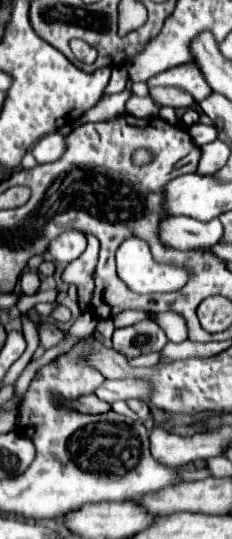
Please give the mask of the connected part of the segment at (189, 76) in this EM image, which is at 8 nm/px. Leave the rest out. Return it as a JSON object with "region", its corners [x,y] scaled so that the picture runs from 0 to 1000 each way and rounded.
{"region":[[[793,117],[776,124],[733,124],[724,132],[698,132],[690,139],[664,139],[655,147],[629,150],[629,158],[655,165],[655,161],[767,161],[767,165],[793,165],[802,173],[819,173],[836,180],[836,187],[871,187],[888,184],[914,165],[897,161],[897,154],[879,150],[871,135],[853,124],[836,124],[836,117]]]}

